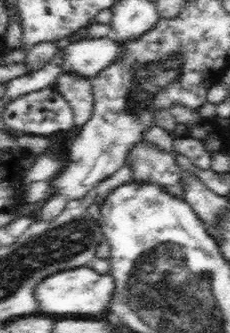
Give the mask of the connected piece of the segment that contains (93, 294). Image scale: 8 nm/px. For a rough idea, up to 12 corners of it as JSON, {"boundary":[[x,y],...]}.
{"boundary":[[85,265],[37,288],[38,314],[108,310],[111,273]]}

